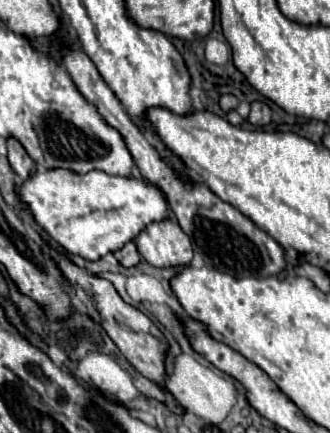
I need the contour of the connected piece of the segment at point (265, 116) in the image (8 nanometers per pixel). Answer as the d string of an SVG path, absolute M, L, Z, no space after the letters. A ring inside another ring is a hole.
M254 101L250 103L250 115L248 115L248 121L256 127L262 127L262 125L268 125L270 123L270 107L266 103L260 103L260 101Z

